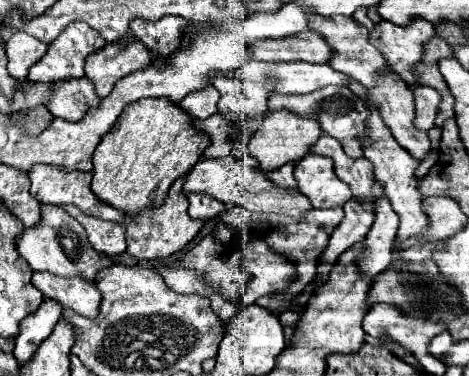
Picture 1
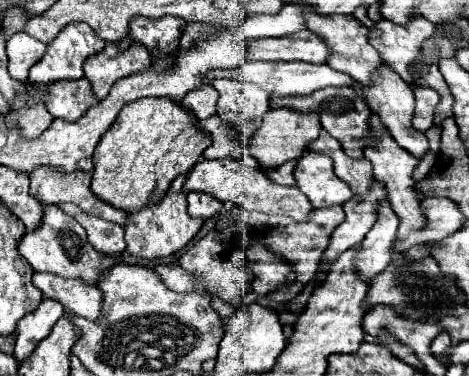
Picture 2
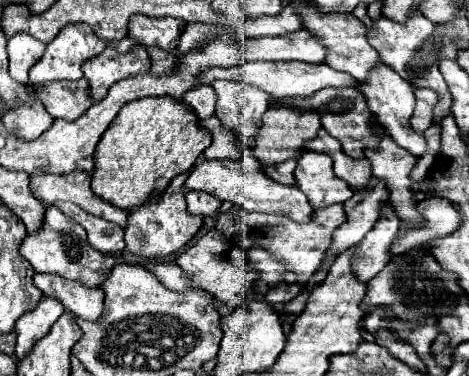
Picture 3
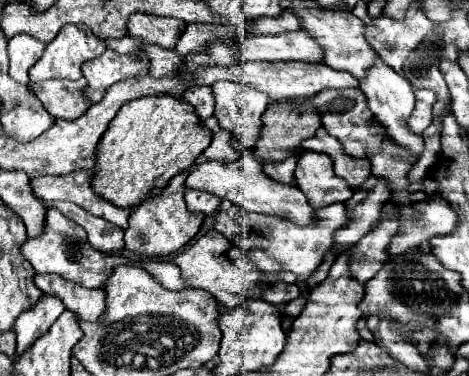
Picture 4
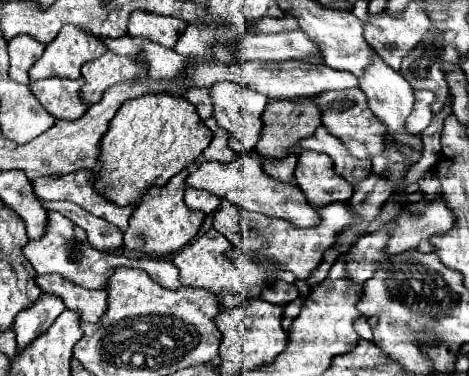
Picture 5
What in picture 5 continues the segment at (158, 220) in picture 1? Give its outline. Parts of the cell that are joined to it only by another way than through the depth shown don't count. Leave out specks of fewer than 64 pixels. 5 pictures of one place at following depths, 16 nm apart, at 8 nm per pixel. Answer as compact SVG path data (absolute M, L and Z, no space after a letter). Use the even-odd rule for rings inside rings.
M182 170L164 188L152 188L142 198L142 202L136 206L134 214L130 216L128 230L124 232L126 248L142 252L142 254L150 254L150 256L168 256L172 252L178 252L182 246L186 246L196 236L204 214L190 212L184 204L186 176L188 176L188 170Z

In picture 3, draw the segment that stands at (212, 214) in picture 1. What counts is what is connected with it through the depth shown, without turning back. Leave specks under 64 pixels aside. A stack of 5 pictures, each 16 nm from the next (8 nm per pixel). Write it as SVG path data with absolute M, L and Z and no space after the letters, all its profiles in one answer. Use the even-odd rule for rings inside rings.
M188 192L186 202L188 202L188 212L202 218L216 216L222 210L222 202L206 192Z

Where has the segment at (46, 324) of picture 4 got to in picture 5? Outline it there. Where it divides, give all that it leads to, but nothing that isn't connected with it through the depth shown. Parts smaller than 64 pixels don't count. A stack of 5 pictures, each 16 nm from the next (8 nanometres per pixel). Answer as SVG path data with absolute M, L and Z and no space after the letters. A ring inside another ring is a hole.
M42 294L36 304L18 314L14 322L14 332L18 336L18 354L28 348L28 344L36 340L36 336L42 336L64 312L64 308L66 306L58 296Z

